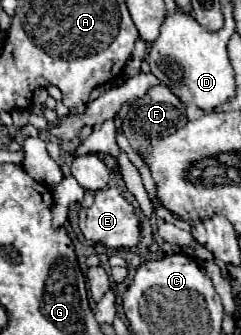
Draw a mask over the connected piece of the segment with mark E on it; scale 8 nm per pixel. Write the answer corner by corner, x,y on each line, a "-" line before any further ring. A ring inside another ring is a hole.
107,186
95,192
95,202
89,208
79,210
79,228
87,240
99,242
107,248
135,248
139,244
139,216
135,214
131,202
117,186

